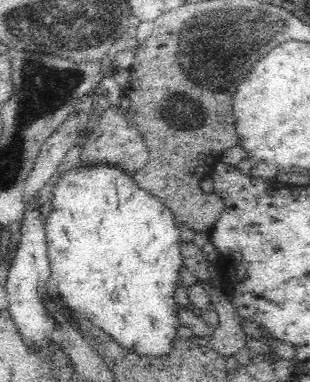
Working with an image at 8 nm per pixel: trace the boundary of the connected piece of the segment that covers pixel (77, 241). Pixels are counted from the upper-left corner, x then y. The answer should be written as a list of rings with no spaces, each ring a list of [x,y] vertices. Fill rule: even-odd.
[[[104,163],[96,167],[74,166],[70,171],[62,173],[62,177],[58,179],[58,183],[52,189],[52,201],[50,203],[52,203],[52,213],[46,219],[46,239],[47,255],[51,267],[48,281],[53,286],[53,290],[62,297],[67,306],[70,305],[76,311],[84,313],[88,319],[92,319],[96,323],[96,326],[112,336],[120,349],[123,347],[128,352],[136,352],[144,355],[144,357],[154,356],[159,358],[169,354],[173,341],[179,337],[176,334],[176,329],[181,325],[177,318],[178,309],[174,307],[176,305],[174,291],[176,291],[176,281],[178,281],[178,269],[182,267],[180,231],[174,222],[171,211],[154,195],[137,187],[133,175],[123,171],[120,167],[105,165]]]

